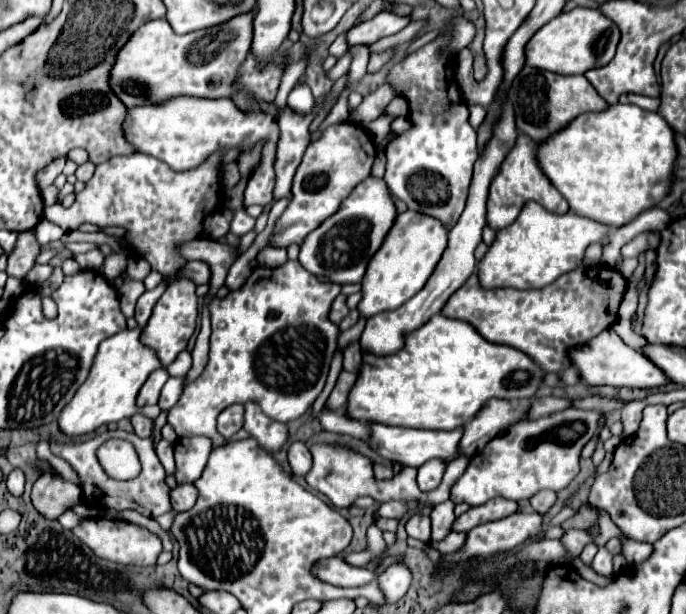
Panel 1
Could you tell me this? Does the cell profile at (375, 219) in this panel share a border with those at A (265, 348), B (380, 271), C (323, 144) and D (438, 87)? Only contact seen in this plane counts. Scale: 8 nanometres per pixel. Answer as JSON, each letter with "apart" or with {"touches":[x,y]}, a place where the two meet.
{"A":{"touches":[306,270]},"B":{"touches":[379,247]},"C":{"touches":[335,211]},"D":{"touches":[386,185]}}

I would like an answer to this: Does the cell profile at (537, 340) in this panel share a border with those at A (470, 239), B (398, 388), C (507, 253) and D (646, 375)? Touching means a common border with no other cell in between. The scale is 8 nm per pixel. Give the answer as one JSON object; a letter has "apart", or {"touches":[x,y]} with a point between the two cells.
{"A":{"touches":[455,291]},"B":{"touches":[496,342]},"C":{"touches":[520,288]},"D":{"touches":[583,344]}}

